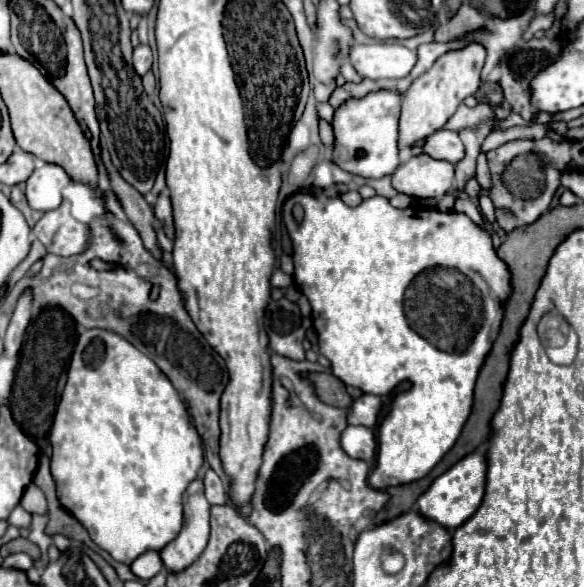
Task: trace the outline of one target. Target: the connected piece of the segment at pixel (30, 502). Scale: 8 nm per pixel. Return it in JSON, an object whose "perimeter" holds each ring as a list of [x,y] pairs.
{"perimeter":[[[30,484],[20,500],[20,506],[30,512],[30,514],[48,514],[48,504],[46,504],[46,496],[44,492],[36,486],[36,484]]]}

